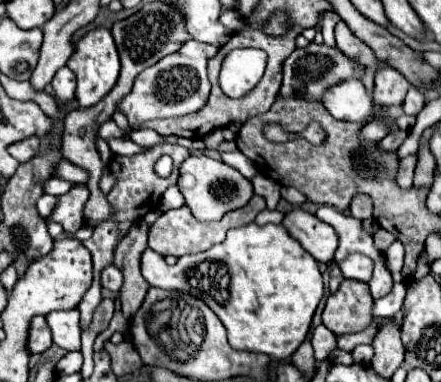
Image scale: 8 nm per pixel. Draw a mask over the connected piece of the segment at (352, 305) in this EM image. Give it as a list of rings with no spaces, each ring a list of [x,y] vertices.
[[[344,279],[340,289],[328,297],[322,323],[336,335],[360,333],[372,323],[374,299],[362,281]]]

